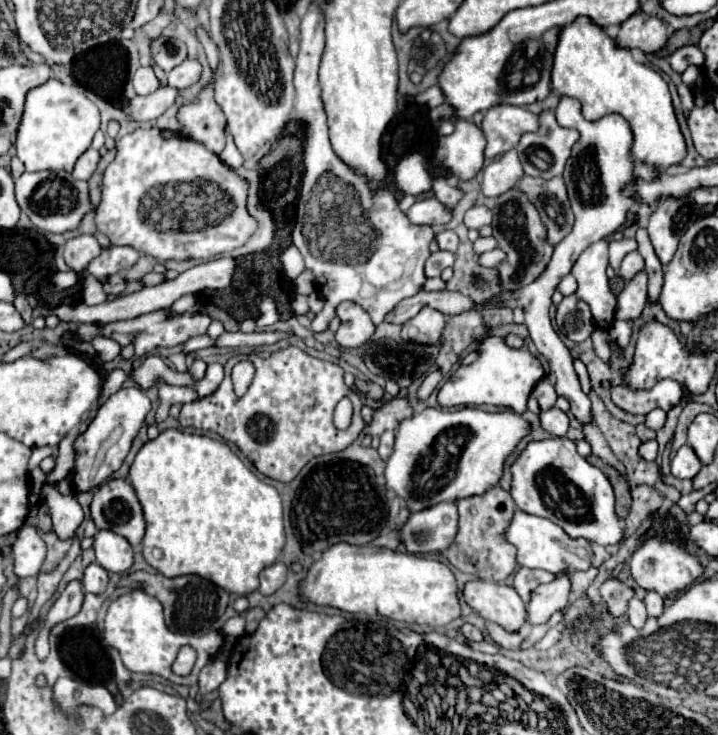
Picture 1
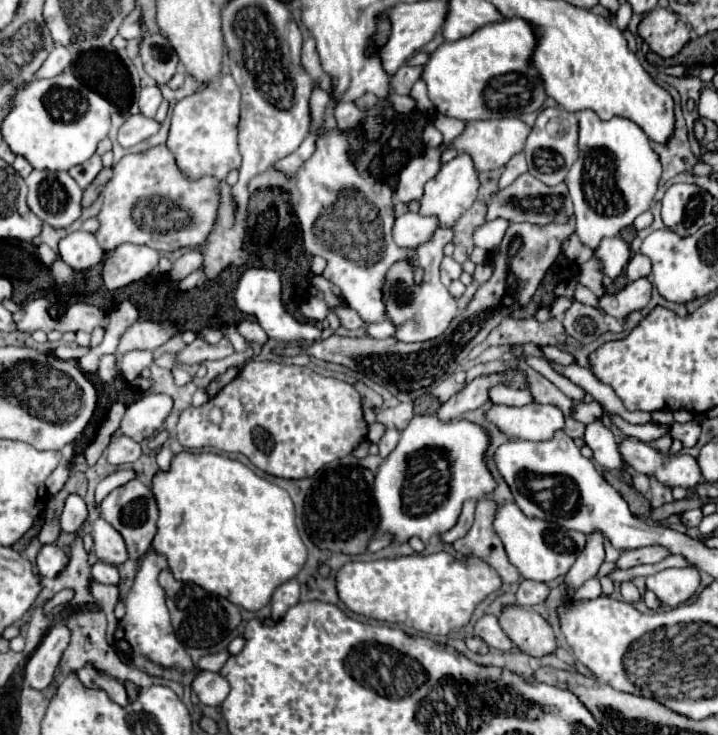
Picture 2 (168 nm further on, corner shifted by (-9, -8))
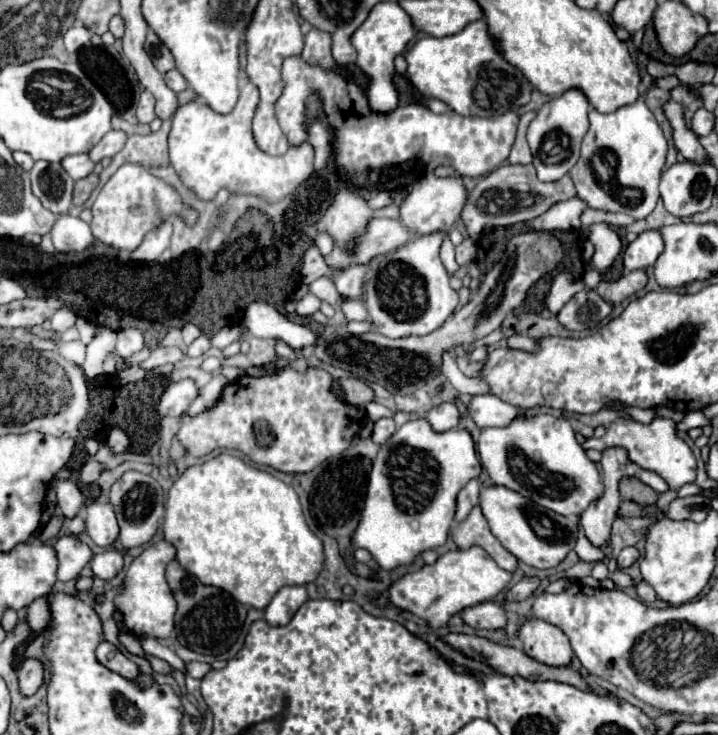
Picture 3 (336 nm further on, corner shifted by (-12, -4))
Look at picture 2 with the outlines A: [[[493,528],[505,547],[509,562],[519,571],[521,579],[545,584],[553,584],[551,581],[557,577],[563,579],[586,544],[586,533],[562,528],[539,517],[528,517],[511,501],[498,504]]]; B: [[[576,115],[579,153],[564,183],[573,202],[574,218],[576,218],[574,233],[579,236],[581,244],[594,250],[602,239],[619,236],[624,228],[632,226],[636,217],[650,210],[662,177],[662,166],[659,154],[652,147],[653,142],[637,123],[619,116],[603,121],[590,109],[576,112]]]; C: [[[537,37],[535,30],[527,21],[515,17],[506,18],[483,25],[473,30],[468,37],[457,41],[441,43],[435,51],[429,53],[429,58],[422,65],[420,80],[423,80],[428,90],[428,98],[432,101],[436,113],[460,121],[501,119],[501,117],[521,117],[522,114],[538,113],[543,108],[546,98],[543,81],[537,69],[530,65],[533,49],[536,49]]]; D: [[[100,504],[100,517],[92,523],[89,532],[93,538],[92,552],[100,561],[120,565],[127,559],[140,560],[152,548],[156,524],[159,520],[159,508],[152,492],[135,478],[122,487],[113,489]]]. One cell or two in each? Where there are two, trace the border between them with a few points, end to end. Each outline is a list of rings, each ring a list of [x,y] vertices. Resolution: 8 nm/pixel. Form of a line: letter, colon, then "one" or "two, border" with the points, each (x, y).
A: one
B: one
C: one
D: two, border (100, 517), (104, 518), (120, 534), (124, 541), (126, 552), (130, 557)

